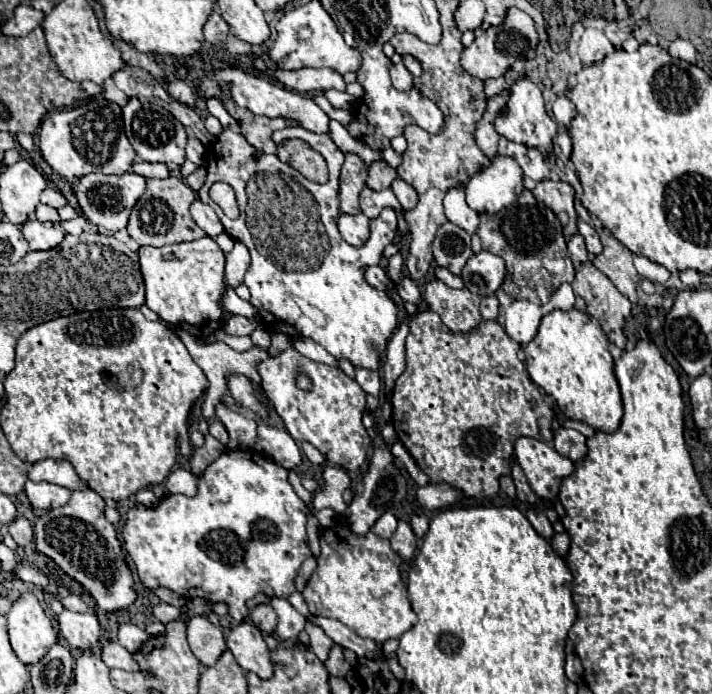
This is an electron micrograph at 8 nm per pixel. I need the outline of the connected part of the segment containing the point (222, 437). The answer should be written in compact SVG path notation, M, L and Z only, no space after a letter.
M220 421L210 423L210 435L212 435L212 437L216 437L222 445L226 445L226 443L228 443L228 431L226 431L226 427L224 427Z

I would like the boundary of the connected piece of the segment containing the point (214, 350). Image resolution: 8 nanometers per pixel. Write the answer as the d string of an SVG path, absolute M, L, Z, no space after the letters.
M174 329L176 335L180 337L180 341L186 345L186 349L190 351L192 359L196 361L196 365L206 373L208 381L210 381L210 389L206 393L206 399L204 399L204 405L202 405L202 417L206 421L212 421L214 417L214 405L224 401L224 393L226 393L226 373L242 373L246 377L252 379L254 385L260 385L262 379L258 375L258 363L262 363L262 359L266 359L266 351L264 349L258 349L258 347L252 347L250 351L246 353L238 353L234 349L230 349L226 343L210 343L210 345L198 345L196 343L196 337L190 335L188 331L182 331L182 329Z

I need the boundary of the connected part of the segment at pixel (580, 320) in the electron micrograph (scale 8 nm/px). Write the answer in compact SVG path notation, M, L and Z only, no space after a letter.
M554 309L546 313L536 337L524 347L524 353L530 379L554 397L566 417L606 433L614 433L620 427L622 399L614 375L614 359L608 351L608 337L590 315L578 309Z

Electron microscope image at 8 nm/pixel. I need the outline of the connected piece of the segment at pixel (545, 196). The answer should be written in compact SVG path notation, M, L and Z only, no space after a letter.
M540 181L532 191L538 201L550 207L564 227L564 235L572 237L578 233L578 215L574 211L574 189L564 181Z

